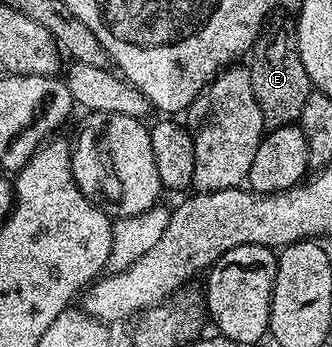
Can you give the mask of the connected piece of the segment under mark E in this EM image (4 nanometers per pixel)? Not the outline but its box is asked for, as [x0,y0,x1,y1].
[249,20,313,130]

